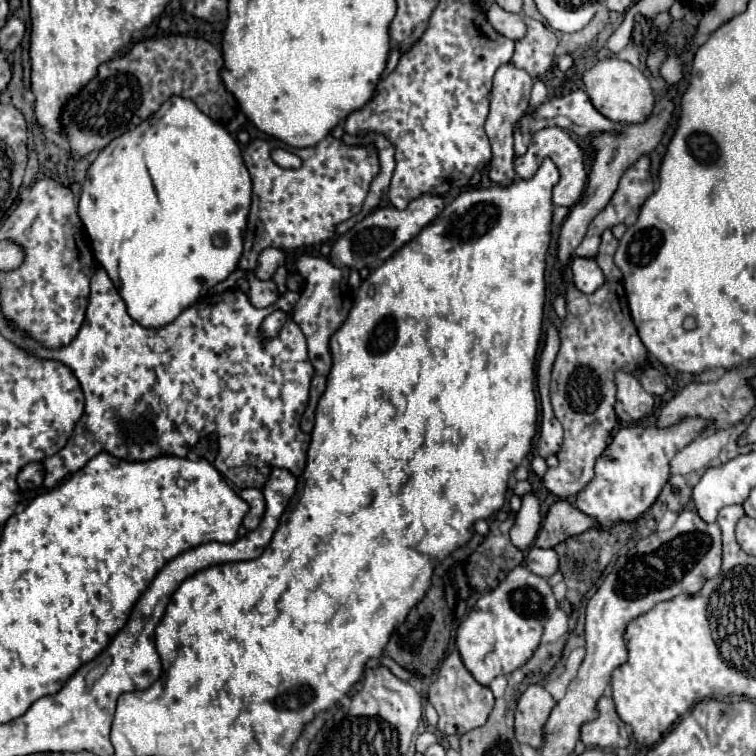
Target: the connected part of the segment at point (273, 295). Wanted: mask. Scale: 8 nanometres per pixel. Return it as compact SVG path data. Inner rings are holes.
M250 277L250 303L254 307L268 307L278 299L278 289L276 283L270 281L262 281L258 277Z

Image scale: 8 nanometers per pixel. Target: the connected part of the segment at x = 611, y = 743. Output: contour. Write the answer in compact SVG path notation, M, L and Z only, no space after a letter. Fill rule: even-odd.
M602 697L598 701L598 719L586 723L580 729L580 739L586 745L594 745L600 749L618 749L618 747L628 747L630 737L626 731L624 721L618 717L614 703L610 697Z

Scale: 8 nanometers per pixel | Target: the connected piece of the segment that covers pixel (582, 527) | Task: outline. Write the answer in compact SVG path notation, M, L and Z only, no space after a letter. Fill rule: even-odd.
M560 499L550 507L546 521L536 537L536 545L542 549L552 549L558 543L566 541L568 537L588 531L590 527L592 527L592 519L588 519L588 515L580 515L576 507Z

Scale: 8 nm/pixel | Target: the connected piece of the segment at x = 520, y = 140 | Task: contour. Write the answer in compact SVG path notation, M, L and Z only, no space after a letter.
M516 122L514 126L514 150L515 156L521 156L524 152L526 152L527 147L529 145L530 135L522 135L522 133L518 133L520 131L519 122Z

